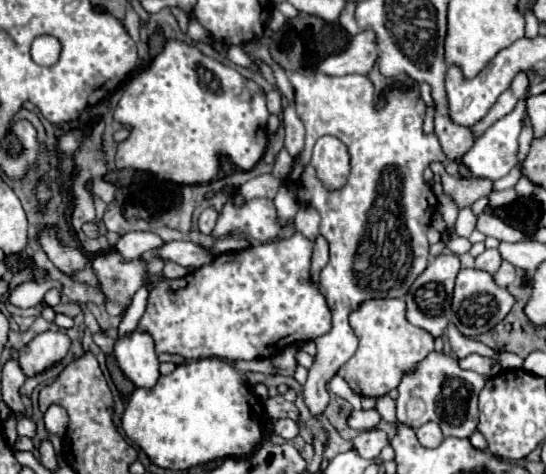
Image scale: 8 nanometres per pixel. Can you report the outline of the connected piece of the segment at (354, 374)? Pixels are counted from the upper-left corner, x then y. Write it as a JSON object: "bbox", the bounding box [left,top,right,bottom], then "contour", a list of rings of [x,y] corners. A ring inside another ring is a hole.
{"bbox":[338,298,434,398],"contour":[[[398,298],[362,302],[362,306],[350,314],[350,326],[360,344],[356,354],[338,370],[338,376],[342,376],[360,396],[380,398],[388,394],[400,384],[406,370],[414,370],[414,366],[434,350],[434,338],[406,320],[406,302]]]}

